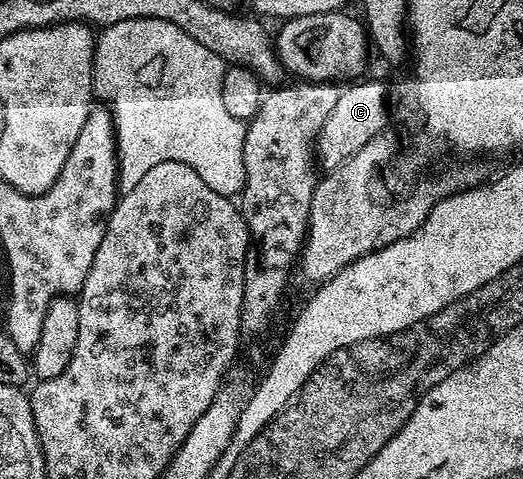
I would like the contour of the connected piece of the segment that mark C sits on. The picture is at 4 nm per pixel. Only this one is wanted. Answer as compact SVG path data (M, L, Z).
M359 80L342 89L340 99L336 99L336 107L328 114L324 127L320 127L320 135L316 142L316 161L323 170L329 171L340 167L364 143L368 143L387 128L386 125L386 85L382 81Z

